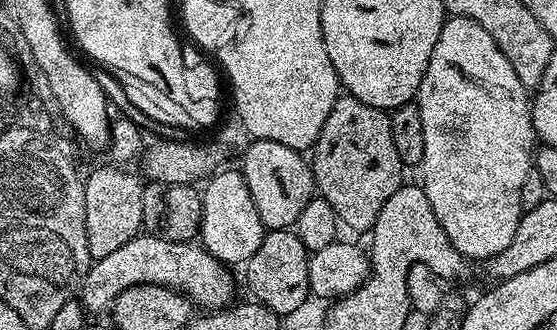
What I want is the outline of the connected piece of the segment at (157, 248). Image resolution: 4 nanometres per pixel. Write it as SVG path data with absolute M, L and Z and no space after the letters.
M141 233L126 241L122 249L93 262L80 285L78 298L85 312L107 312L112 302L126 289L149 283L181 291L197 308L224 309L233 302L232 275L228 271L231 270L225 264L219 263L210 252L195 242L175 243L160 233Z

